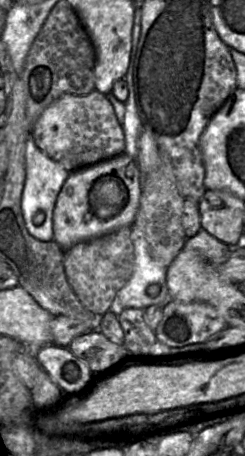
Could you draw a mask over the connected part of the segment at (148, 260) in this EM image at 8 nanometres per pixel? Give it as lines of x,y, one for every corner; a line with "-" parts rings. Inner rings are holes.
145,236
140,239
131,238
134,247
134,269
128,283
116,295
111,309
117,315
124,308
134,307
145,310
151,305
164,306
169,300
169,291
166,283
168,268
158,263
151,255
150,248

